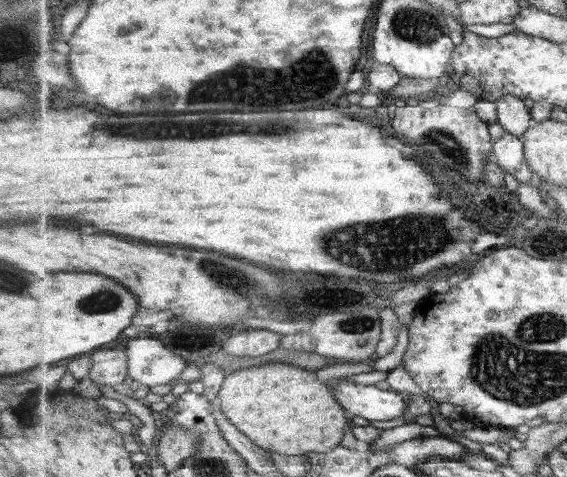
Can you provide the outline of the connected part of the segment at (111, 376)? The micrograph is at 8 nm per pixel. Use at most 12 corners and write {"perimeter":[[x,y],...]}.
{"perimeter":[[97,349],[89,378],[113,387],[129,377],[125,349]]}

